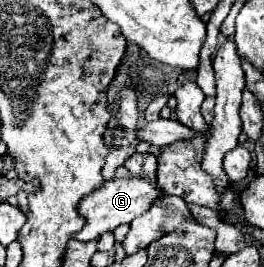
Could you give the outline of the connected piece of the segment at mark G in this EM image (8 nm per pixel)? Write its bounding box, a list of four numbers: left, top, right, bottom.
[74,175,162,241]

